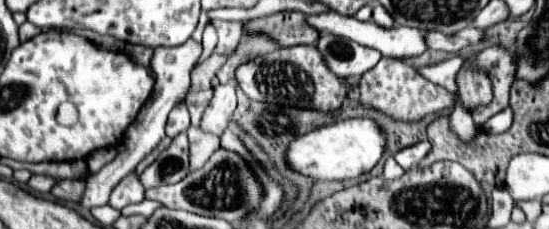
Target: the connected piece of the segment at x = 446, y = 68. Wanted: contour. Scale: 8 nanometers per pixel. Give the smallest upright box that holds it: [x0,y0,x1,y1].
[415,56,463,90]

